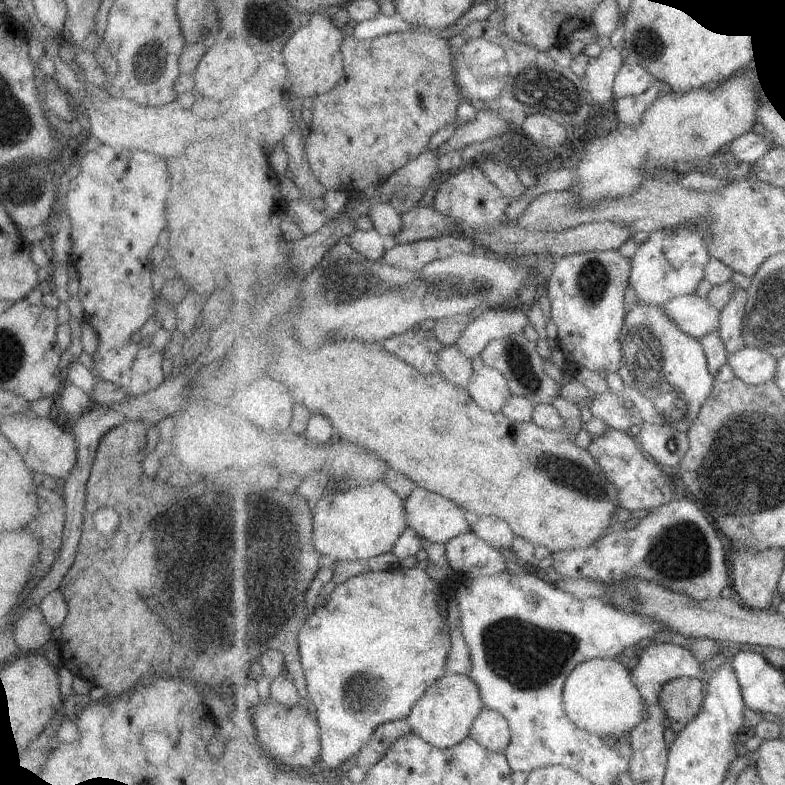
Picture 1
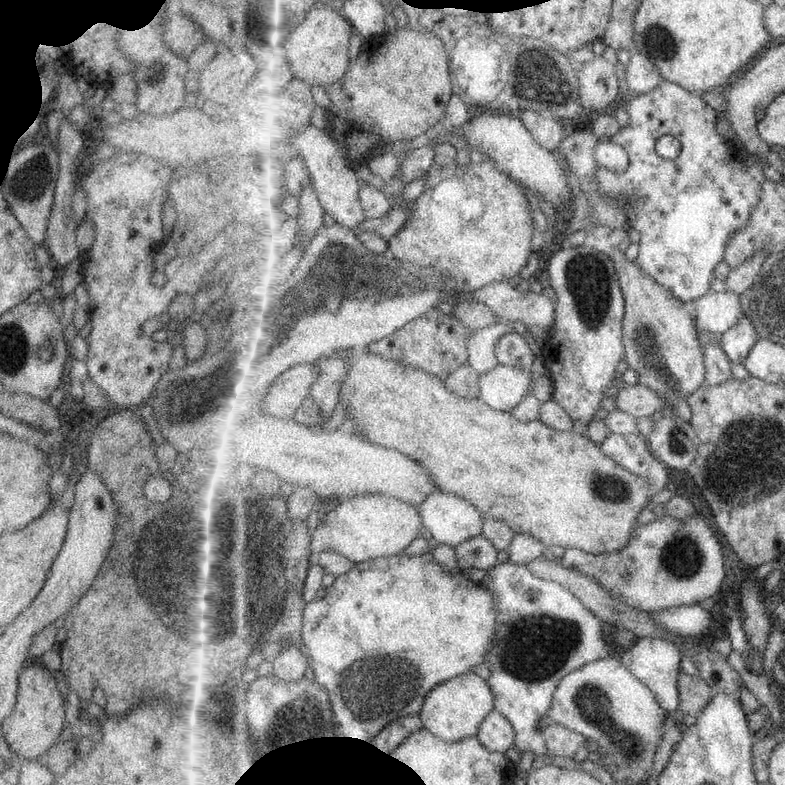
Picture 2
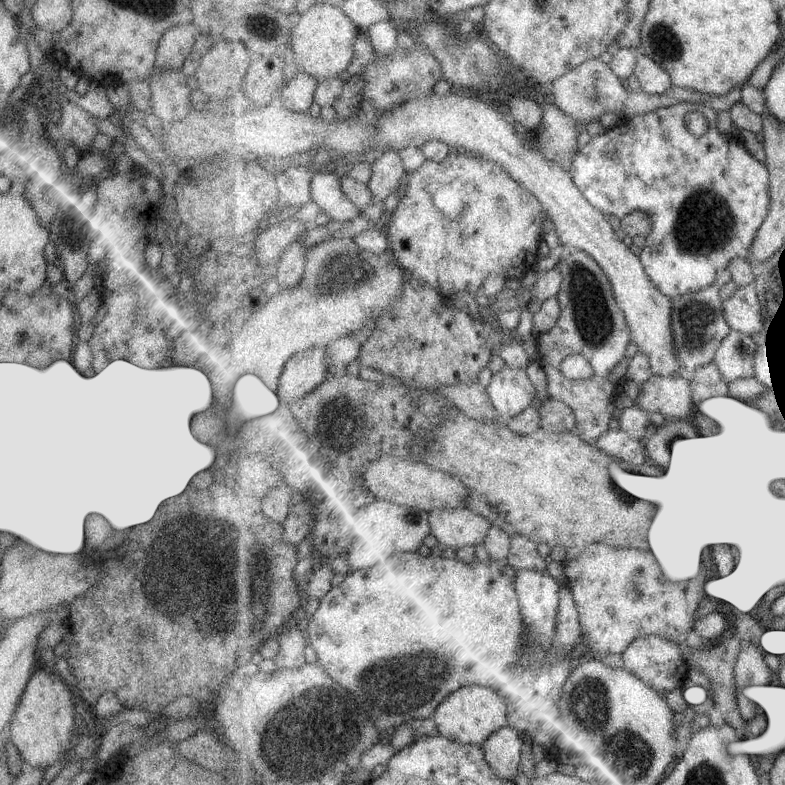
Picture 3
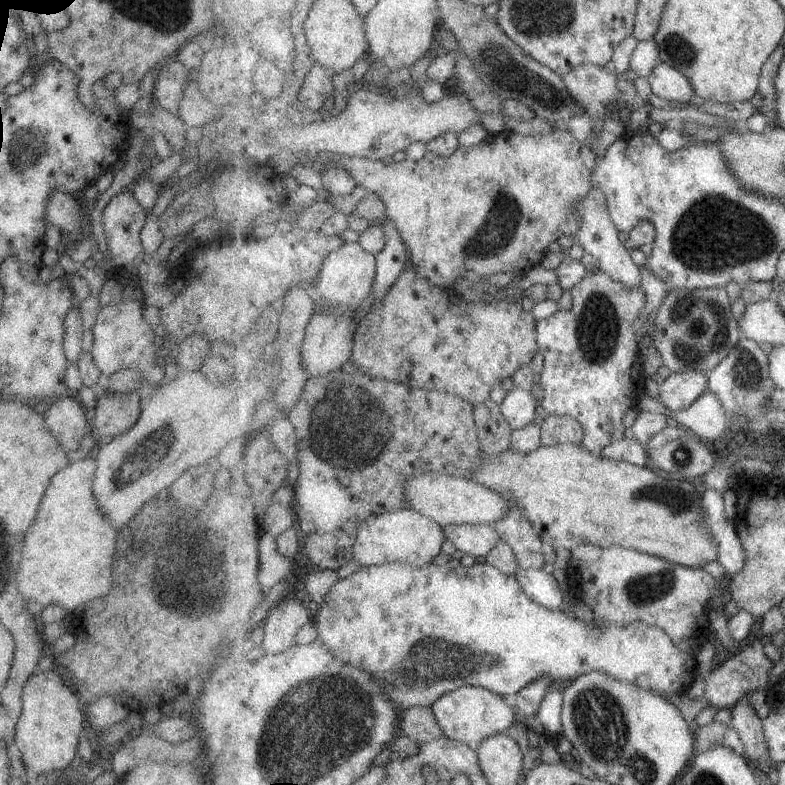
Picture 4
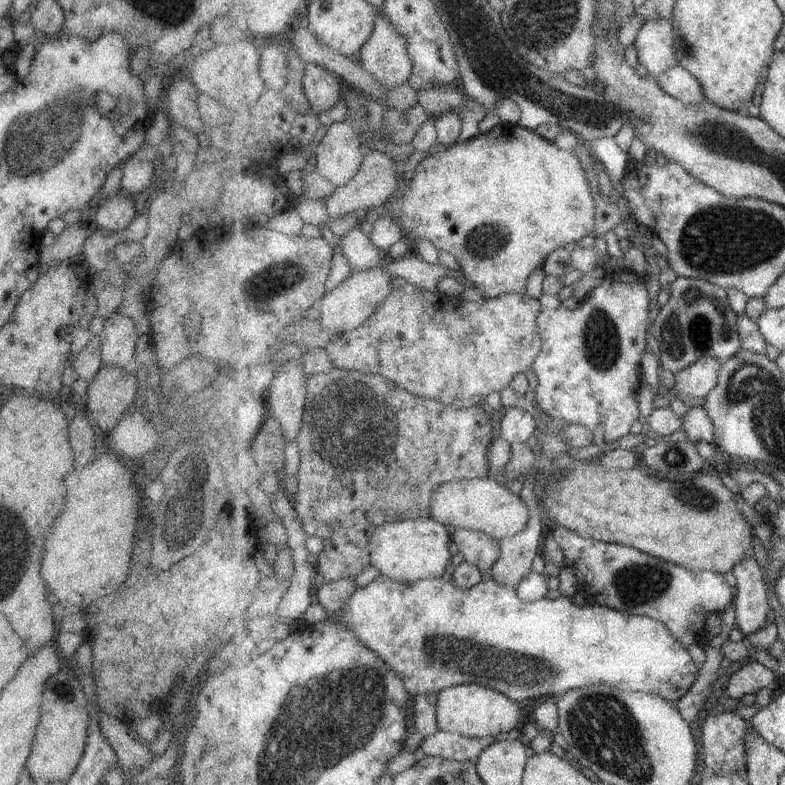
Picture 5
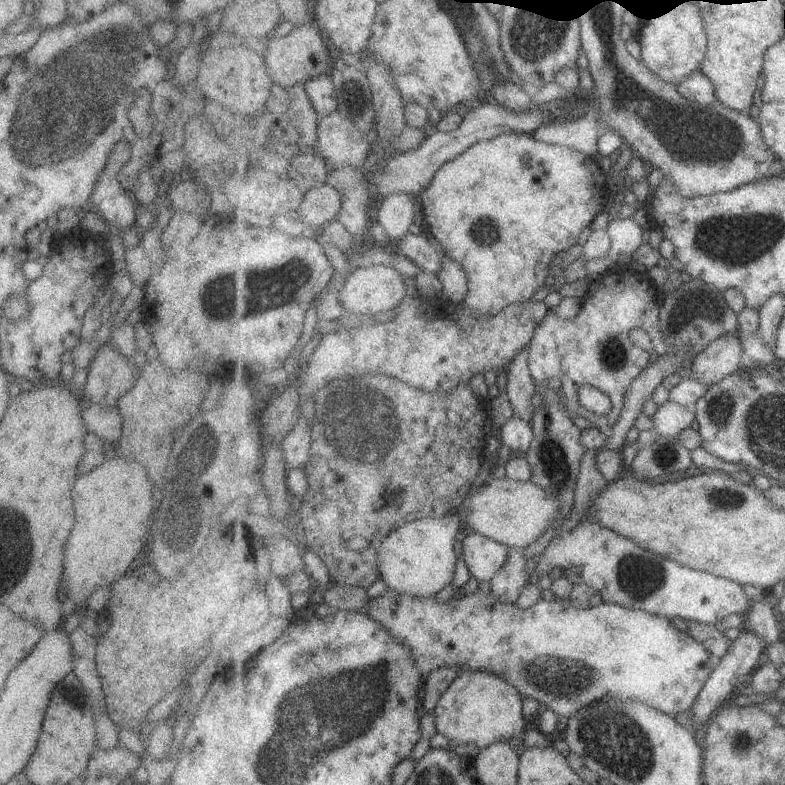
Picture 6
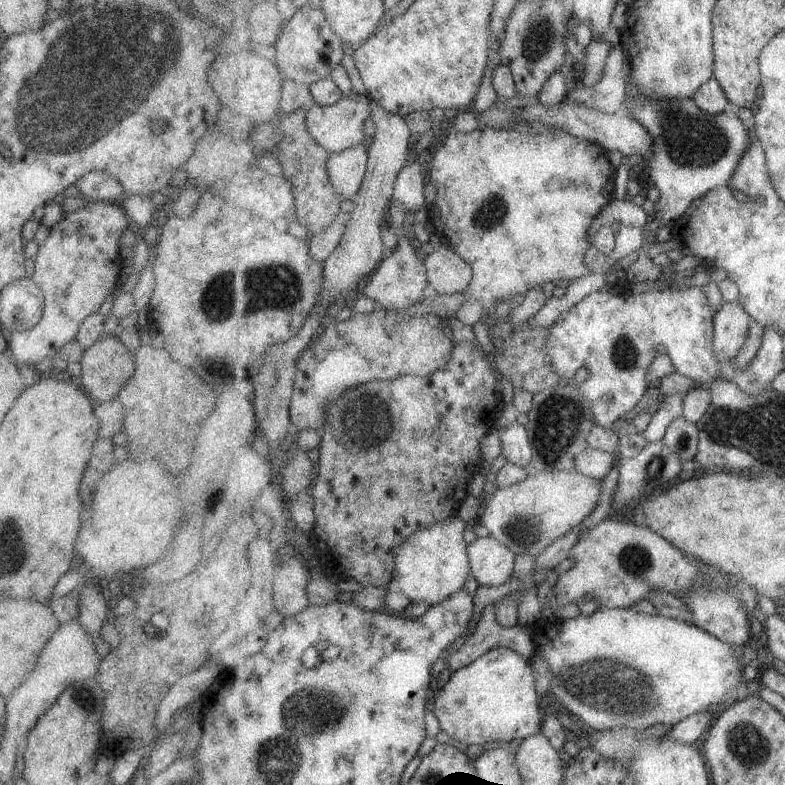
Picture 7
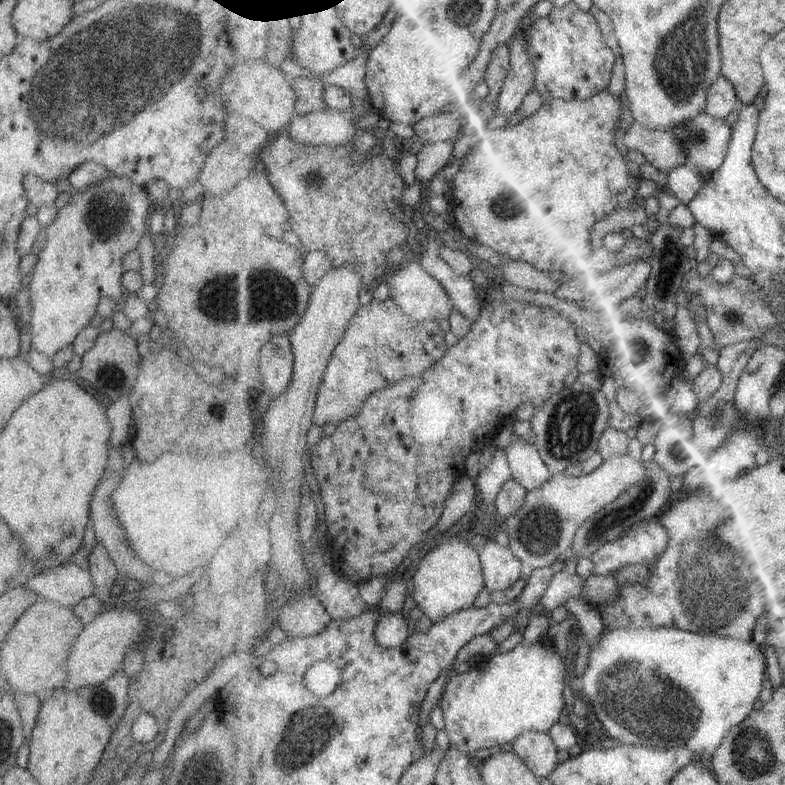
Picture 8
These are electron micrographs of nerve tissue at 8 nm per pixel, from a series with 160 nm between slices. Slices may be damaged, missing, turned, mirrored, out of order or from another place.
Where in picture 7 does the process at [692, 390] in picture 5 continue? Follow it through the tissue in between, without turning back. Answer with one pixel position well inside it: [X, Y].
[733, 321]

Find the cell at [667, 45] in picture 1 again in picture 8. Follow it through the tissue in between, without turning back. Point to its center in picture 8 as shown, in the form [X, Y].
[754, 15]

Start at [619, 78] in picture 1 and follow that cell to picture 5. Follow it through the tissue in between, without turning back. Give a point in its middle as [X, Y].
[678, 82]

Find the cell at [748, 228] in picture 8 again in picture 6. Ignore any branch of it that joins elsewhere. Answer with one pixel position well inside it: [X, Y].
[764, 239]

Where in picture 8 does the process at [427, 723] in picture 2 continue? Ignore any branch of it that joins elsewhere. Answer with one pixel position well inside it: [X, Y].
[509, 694]

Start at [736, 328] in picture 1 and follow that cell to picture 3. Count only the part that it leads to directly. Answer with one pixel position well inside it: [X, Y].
[735, 358]

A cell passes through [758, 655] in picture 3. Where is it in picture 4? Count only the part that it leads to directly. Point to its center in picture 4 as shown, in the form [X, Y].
[756, 749]

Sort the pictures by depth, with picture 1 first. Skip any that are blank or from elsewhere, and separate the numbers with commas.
1, 2, 3, 4, 5, 6, 7, 8

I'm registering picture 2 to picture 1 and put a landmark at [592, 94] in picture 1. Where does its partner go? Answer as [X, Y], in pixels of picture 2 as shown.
[592, 90]

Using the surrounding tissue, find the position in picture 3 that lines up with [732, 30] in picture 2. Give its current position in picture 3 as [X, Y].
[728, 30]

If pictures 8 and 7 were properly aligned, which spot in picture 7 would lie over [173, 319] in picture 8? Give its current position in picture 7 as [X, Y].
[170, 314]

